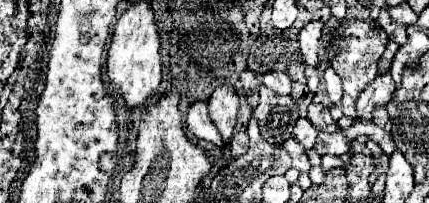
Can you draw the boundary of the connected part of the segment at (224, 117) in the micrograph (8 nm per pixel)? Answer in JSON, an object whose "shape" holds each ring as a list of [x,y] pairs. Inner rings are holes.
{"shape":[[[229,86],[215,88],[207,106],[209,106],[211,120],[215,122],[223,142],[227,144],[231,140],[231,134],[233,134],[233,128],[237,122],[237,110],[239,110],[239,98],[237,98],[235,90]]]}

